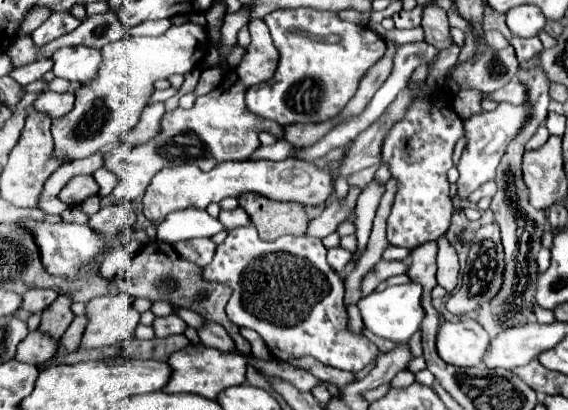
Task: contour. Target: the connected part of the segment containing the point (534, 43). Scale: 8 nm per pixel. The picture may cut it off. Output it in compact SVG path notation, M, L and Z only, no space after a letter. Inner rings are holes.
M514 36L514 38L510 40L510 44L514 46L516 56L518 56L520 62L530 60L530 58L542 54L542 50L544 50L544 46L542 46L542 42L540 42L538 36L534 36L534 38L516 38L516 36Z

